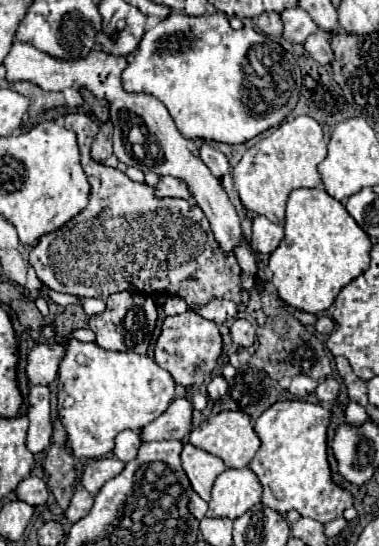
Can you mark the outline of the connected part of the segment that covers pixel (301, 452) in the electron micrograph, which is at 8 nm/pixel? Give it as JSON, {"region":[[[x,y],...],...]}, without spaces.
{"region":[[[329,376],[319,380],[319,386],[315,388],[315,396],[319,398],[317,404],[281,400],[267,408],[255,422],[255,432],[261,438],[261,448],[249,468],[259,476],[263,484],[261,502],[279,514],[297,510],[301,516],[325,524],[341,518],[345,508],[353,506],[353,496],[333,482],[327,460],[327,428],[337,394],[339,382]]]}

